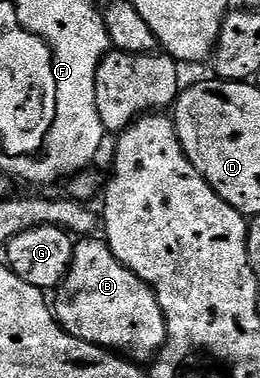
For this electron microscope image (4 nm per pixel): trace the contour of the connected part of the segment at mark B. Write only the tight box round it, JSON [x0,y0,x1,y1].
[54,236,168,362]

